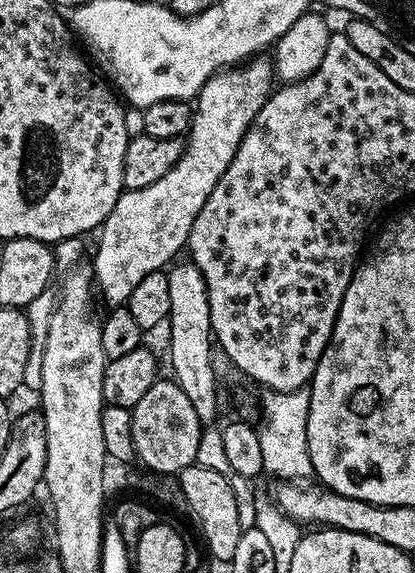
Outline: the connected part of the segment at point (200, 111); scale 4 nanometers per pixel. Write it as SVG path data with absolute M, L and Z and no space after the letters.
M253 58L243 66L233 66L213 74L194 97L192 123L188 126L184 153L180 155L178 162L174 162L174 166L170 166L170 170L166 170L166 174L162 174L158 182L125 190L121 192L118 202L114 202L114 210L110 210L110 214L98 229L100 245L96 248L96 257L90 261L99 299L101 296L108 306L127 305L130 294L134 294L138 282L142 282L146 274L167 269L179 257L176 255L185 251L188 235L202 206L206 206L206 198L210 198L214 186L218 186L222 174L226 174L230 162L234 162L234 154L238 154L238 146L242 146L246 130L273 91L274 69L271 59L260 59L264 58Z

